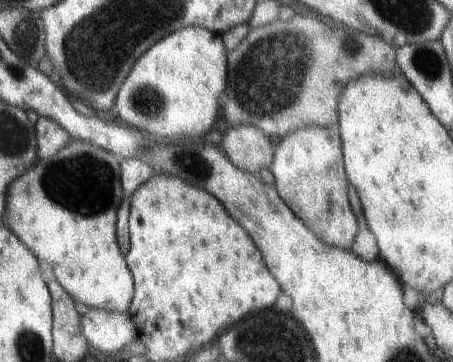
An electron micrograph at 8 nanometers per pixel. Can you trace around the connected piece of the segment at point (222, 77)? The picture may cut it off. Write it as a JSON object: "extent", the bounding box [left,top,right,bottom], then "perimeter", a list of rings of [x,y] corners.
{"extent":[116,26,227,141],"perimeter":[[[190,26],[168,34],[161,41],[156,42],[153,49],[149,50],[135,65],[133,72],[126,80],[119,94],[116,105],[120,121],[128,126],[147,128],[144,131],[151,137],[161,140],[178,141],[181,139],[201,139],[213,128],[220,100],[227,88],[227,48],[223,44],[222,36],[213,34],[207,28]]]}

